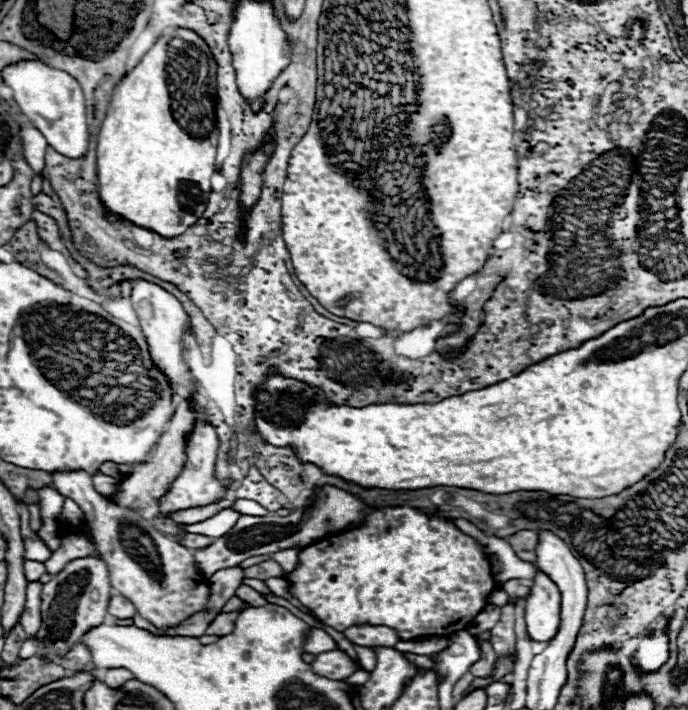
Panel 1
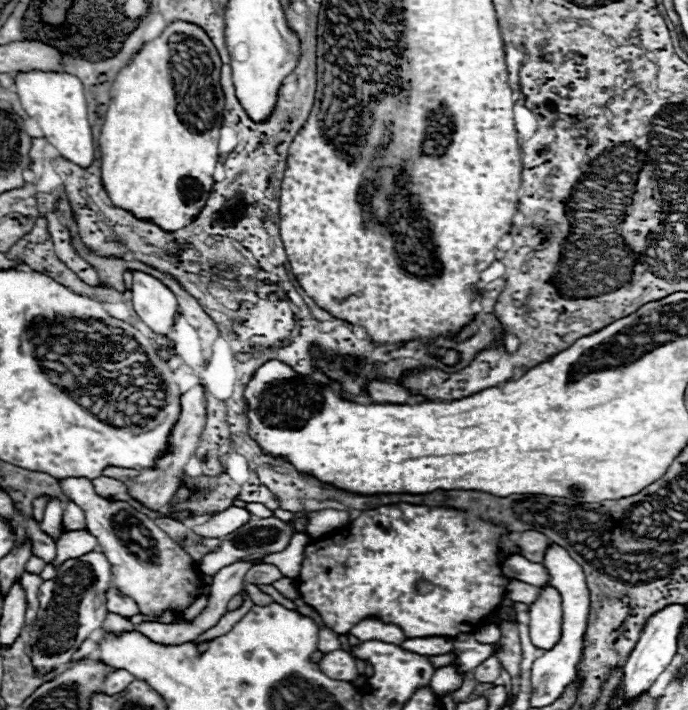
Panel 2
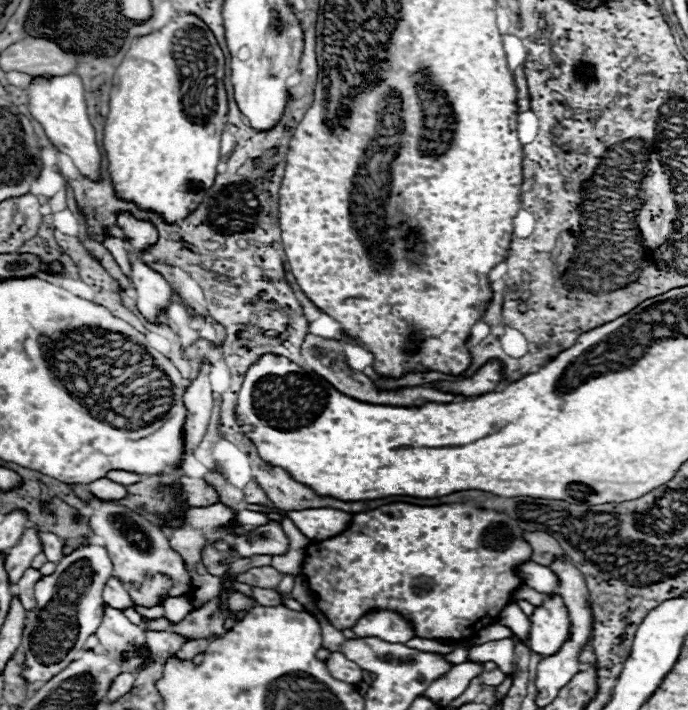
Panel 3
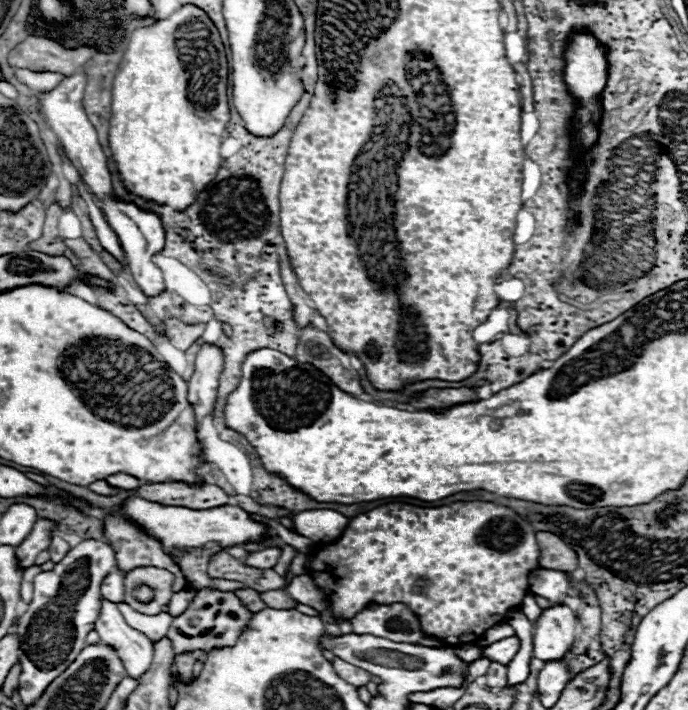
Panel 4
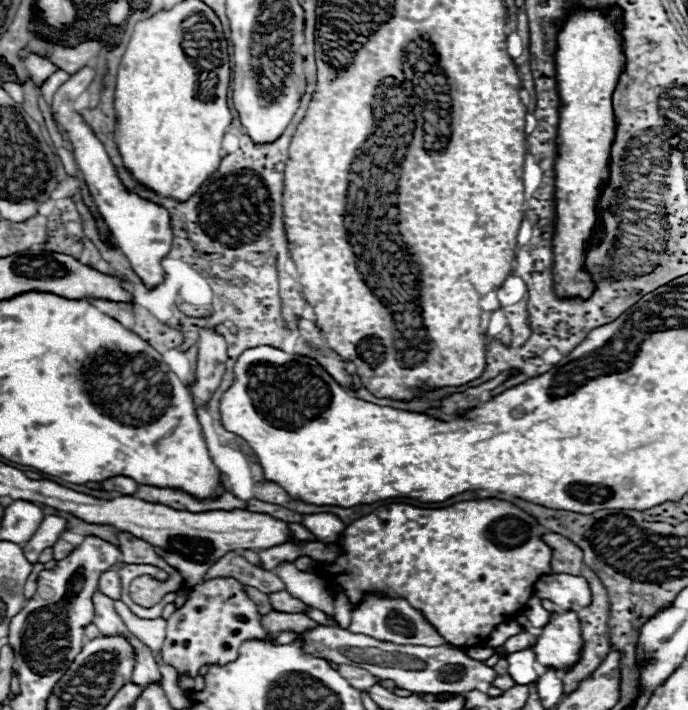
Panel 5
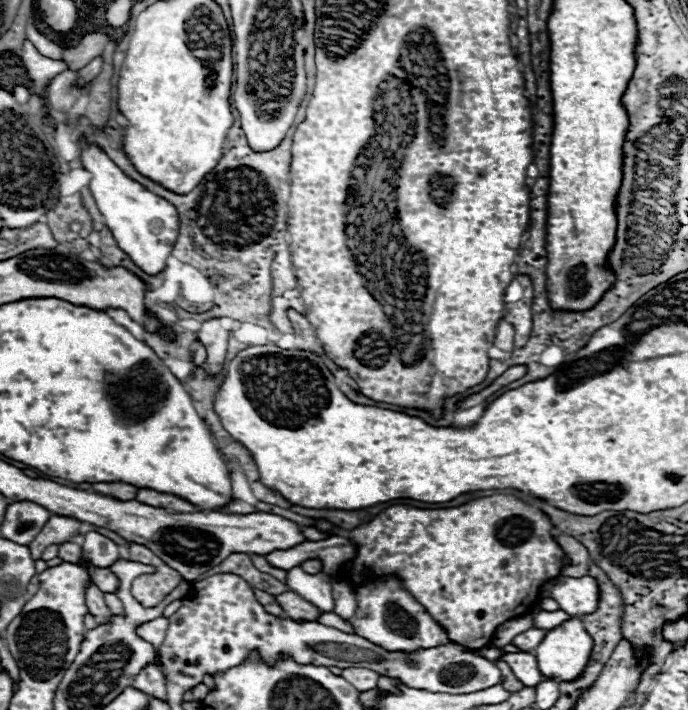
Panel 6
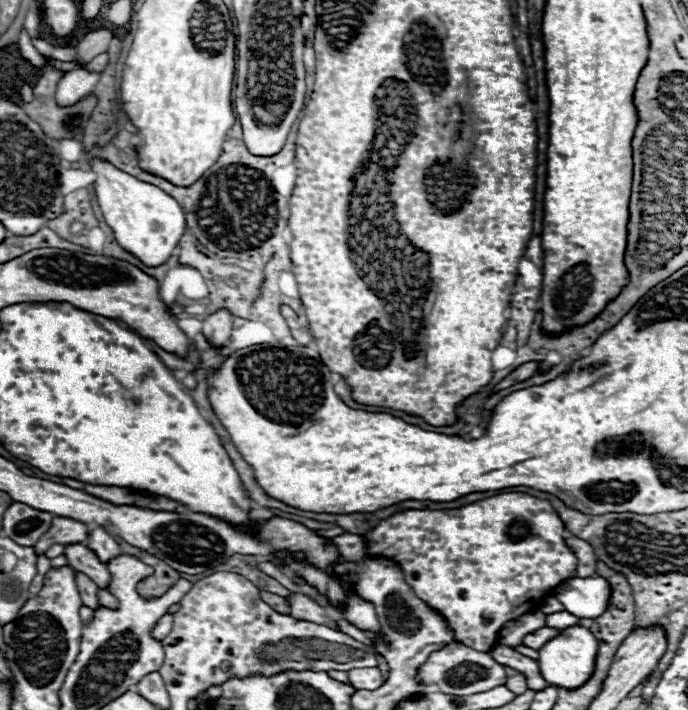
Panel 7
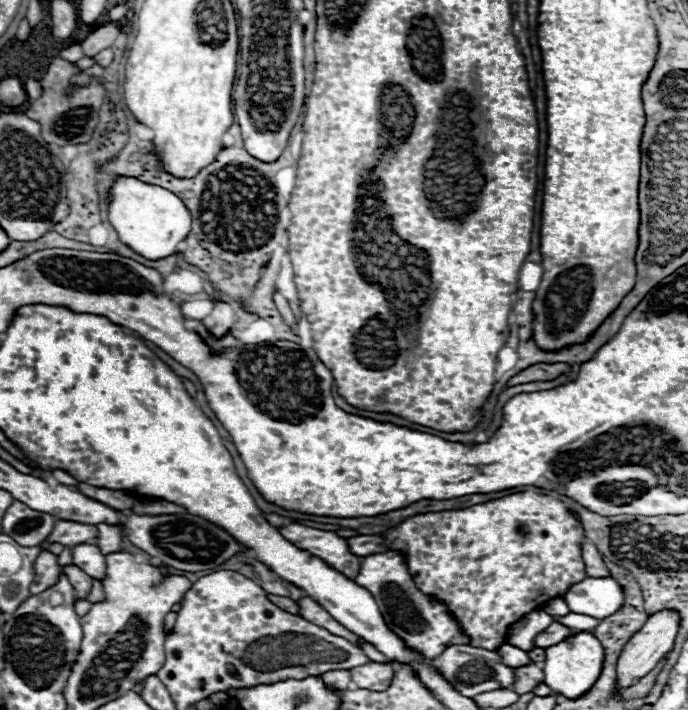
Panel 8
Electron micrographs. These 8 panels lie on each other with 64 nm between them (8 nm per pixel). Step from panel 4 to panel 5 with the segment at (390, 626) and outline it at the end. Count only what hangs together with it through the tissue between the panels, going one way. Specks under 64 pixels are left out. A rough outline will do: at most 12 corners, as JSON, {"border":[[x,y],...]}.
{"border":[[366,594],[354,634],[392,644],[446,640],[404,598]]}

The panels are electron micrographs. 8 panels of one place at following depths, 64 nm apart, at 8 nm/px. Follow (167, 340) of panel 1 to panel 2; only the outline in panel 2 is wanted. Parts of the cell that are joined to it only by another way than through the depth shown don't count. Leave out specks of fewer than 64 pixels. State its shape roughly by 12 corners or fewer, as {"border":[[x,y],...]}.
{"border":[[136,270],[134,310],[156,334],[168,334],[176,296],[154,276]]}

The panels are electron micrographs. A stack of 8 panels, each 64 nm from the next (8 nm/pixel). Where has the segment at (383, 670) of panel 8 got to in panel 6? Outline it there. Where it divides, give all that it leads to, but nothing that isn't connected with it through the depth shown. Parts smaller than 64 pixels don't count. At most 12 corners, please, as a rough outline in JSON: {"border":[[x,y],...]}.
{"border":[[346,668],[344,676],[360,692],[378,686],[378,672]]}

